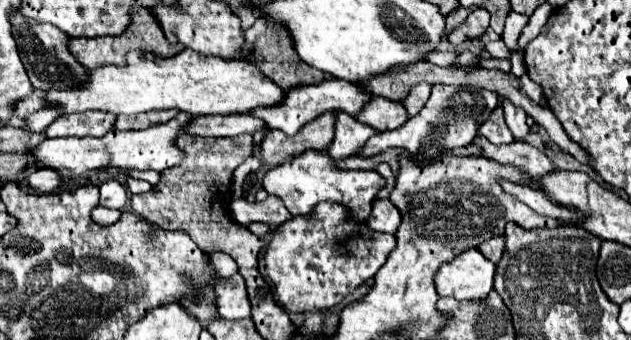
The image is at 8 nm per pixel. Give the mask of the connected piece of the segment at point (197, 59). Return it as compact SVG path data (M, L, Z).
M189 48L179 52L177 56L171 58L159 58L149 52L129 52L127 54L127 66L117 68L117 66L105 66L91 70L89 84L85 88L73 90L73 92L47 92L47 100L55 104L57 108L53 110L41 110L33 116L27 116L27 128L31 132L43 132L57 116L61 114L71 114L71 112L85 112L85 110L105 110L105 112L117 112L117 114L139 114L147 110L169 110L169 108L179 108L183 112L189 112L193 116L207 116L207 114L251 114L257 108L271 108L277 104L283 104L287 92L271 82L267 76L263 76L261 70L253 68L253 64L233 58L233 60L223 60L223 58L213 58L213 56L201 56Z

